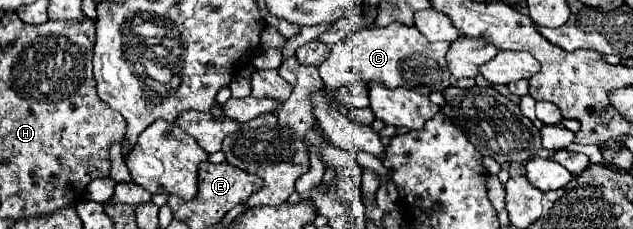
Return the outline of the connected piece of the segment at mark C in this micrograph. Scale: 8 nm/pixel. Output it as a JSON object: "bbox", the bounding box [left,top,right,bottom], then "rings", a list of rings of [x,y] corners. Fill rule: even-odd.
{"bbox":[319,22,451,94],"rings":[[[393,22],[385,28],[367,28],[351,34],[343,42],[331,46],[331,54],[325,64],[319,66],[319,76],[323,82],[337,90],[345,82],[383,82],[387,88],[409,88],[421,94],[443,92],[451,84],[451,74],[445,66],[449,42],[427,42],[427,38],[417,30],[401,22]]]}

